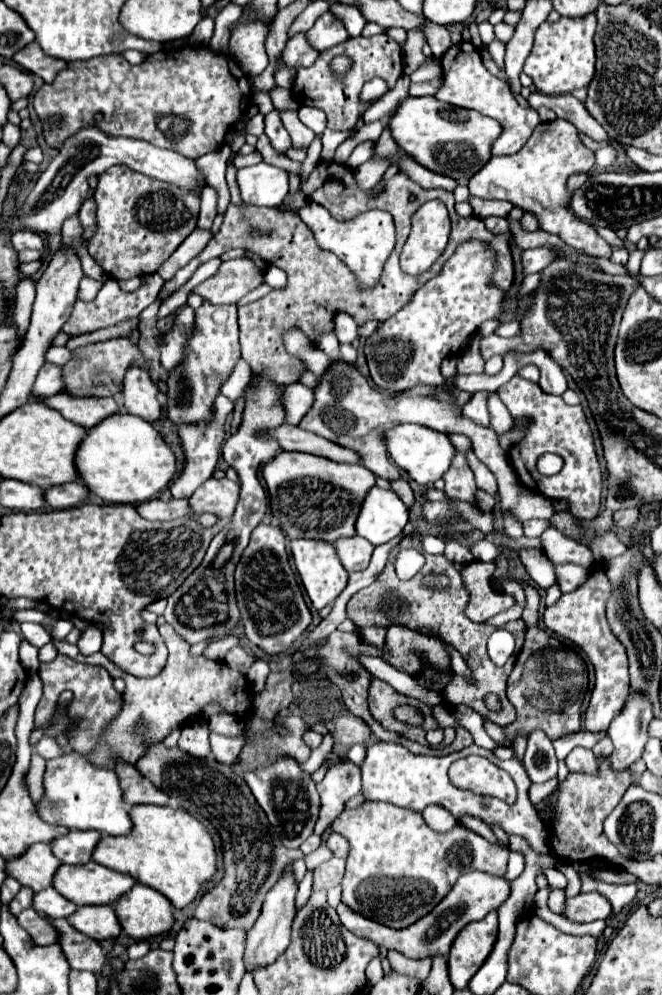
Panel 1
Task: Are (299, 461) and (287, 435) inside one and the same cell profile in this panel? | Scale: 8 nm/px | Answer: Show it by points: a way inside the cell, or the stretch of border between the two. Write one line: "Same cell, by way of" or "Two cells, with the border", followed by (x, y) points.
Two cells, with the border (282, 451), (306, 452), (317, 456), (324, 456), (325, 458), (329, 458), (329, 460), (334, 460), (335, 462), (362, 465)

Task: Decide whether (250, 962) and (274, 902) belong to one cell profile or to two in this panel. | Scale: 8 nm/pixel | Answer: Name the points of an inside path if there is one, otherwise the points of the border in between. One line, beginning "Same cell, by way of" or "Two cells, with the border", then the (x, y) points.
Same cell, by way of (251, 953)

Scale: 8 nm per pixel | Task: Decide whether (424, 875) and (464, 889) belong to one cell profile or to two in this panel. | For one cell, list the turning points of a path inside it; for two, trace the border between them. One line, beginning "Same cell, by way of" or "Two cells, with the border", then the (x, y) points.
Two cells, with the border (433, 908), (443, 901), (443, 898), (453, 889), (455, 882), (467, 871), (486, 872), (487, 874)

